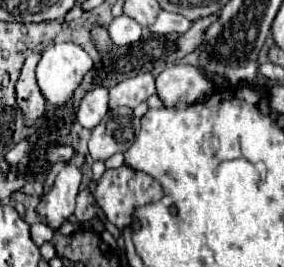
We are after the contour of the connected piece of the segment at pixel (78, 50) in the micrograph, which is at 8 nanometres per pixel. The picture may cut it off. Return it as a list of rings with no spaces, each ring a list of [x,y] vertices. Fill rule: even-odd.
[[[51,44],[37,64],[37,84],[43,98],[57,108],[71,104],[77,86],[91,68],[93,60],[81,46]]]

